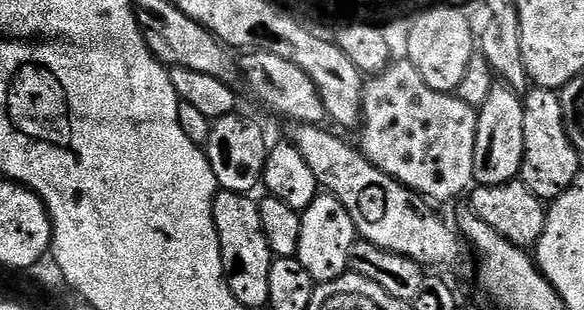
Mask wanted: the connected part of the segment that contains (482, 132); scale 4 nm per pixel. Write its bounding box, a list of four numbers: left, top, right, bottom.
[476,85,525,187]

